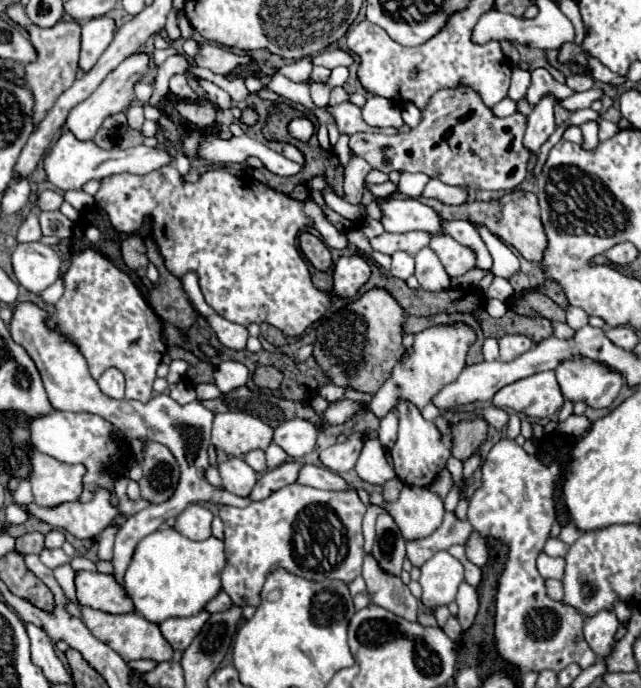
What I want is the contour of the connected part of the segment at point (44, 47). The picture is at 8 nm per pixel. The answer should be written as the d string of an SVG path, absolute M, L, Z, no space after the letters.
M10 6L8 8L8 16L18 22L20 26L24 26L30 32L30 42L38 52L38 60L24 66L26 68L26 84L32 88L34 92L34 124L40 122L40 118L44 118L44 114L52 108L52 104L56 102L56 98L68 90L68 86L72 86L72 82L78 76L78 58L80 58L80 32L82 26L74 20L62 20L52 28L38 28L32 26L32 22L28 22L22 6Z

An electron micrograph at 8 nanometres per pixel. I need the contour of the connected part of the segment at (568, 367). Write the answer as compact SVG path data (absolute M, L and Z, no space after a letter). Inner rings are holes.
M582 354L562 362L554 372L564 398L584 400L592 408L608 408L622 388L622 372Z

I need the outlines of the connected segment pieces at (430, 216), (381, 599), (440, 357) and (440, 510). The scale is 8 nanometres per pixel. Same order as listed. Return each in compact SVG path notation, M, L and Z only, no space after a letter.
M384 198L382 212L384 212L382 224L384 224L384 230L388 232L422 230L432 236L444 234L444 220L440 218L440 214L434 208L414 198L404 198L404 200Z
M372 554L364 556L362 578L368 586L368 596L372 604L382 606L402 618L416 620L418 600L412 596L408 586L394 574L380 568L378 560Z
M460 324L454 326L432 326L414 336L412 348L404 354L404 358L394 366L392 378L384 382L384 386L372 396L370 410L384 418L388 410L392 410L398 398L406 398L414 402L418 408L424 408L444 386L452 384L464 368L464 358L460 358Z
M404 486L400 498L392 504L384 504L380 492L370 494L372 504L386 506L386 510L394 516L400 532L406 540L424 538L432 534L444 516L444 500L432 492L430 488L422 486Z

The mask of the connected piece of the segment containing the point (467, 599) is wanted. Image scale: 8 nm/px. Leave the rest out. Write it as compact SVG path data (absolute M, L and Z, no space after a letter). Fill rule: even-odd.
M464 582L460 586L460 590L458 590L456 604L460 608L458 620L460 620L460 626L462 626L462 634L466 634L470 630L470 626L474 624L474 618L476 618L476 612L478 612L478 594L476 594L476 588L472 588L470 584Z

